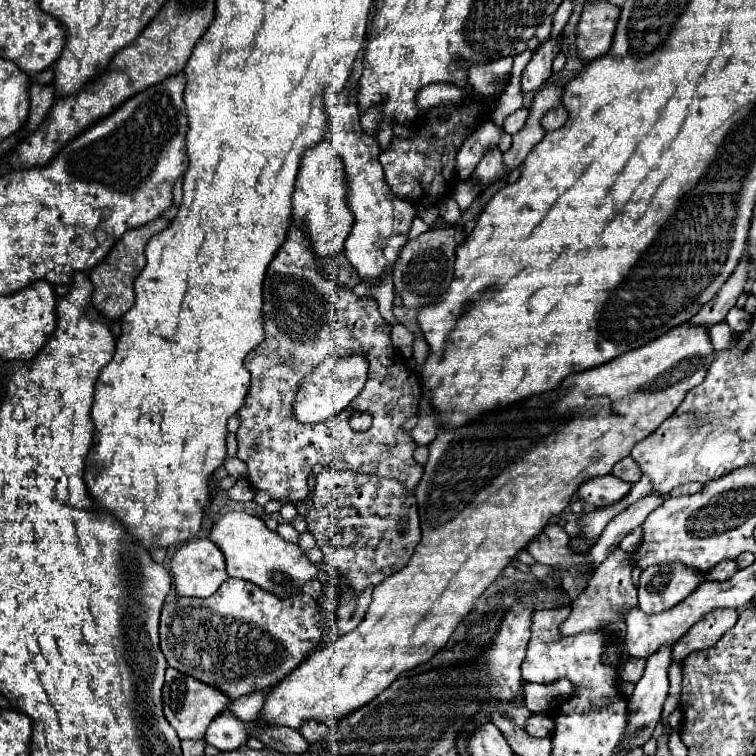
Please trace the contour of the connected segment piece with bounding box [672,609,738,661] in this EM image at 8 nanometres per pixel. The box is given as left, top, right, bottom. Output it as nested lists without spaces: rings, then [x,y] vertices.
[[[714,609],[712,613],[708,613],[696,625],[692,625],[692,629],[684,637],[680,637],[680,641],[676,641],[672,649],[674,661],[684,661],[684,657],[688,657],[690,653],[716,645],[724,631],[734,627],[736,619],[736,609]]]

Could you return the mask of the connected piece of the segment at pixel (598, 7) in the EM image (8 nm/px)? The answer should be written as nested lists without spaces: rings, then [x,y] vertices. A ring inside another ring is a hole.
[[[608,1],[588,3],[582,11],[576,31],[578,57],[584,61],[592,61],[608,53],[608,49],[612,47],[612,37],[618,19],[620,19],[620,7]]]

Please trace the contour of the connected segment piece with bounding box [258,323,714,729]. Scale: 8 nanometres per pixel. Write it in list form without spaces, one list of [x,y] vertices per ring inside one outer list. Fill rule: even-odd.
[[[690,323],[688,325],[678,325],[676,329],[670,329],[668,333],[664,333],[662,337],[658,337],[658,339],[654,339],[654,341],[650,341],[650,343],[646,343],[646,345],[634,349],[634,351],[628,351],[628,353],[624,353],[620,357],[614,357],[612,361],[608,361],[604,365],[598,365],[594,369],[586,369],[586,371],[578,371],[578,373],[568,375],[562,381],[562,389],[548,391],[548,397],[546,397],[546,393],[532,395],[528,399],[522,399],[522,401],[514,403],[514,409],[512,409],[512,405],[510,407],[500,407],[500,409],[482,413],[480,417],[476,417],[476,419],[472,419],[472,421],[468,421],[468,423],[464,423],[460,427],[440,427],[436,439],[428,445],[430,457],[428,457],[428,463],[424,465],[424,477],[422,477],[422,481],[418,483],[418,487],[414,491],[416,501],[418,501],[420,523],[422,523],[422,541],[416,547],[416,553],[412,555],[410,563],[404,569],[400,569],[398,573],[394,573],[392,577],[384,579],[380,585],[376,585],[376,589],[372,593],[372,603],[368,607],[368,613],[366,613],[364,621],[352,633],[340,637],[338,641],[326,645],[320,651],[316,649],[314,653],[310,653],[304,659],[304,663],[300,663],[288,677],[284,677],[276,687],[270,689],[258,721],[266,721],[266,723],[272,723],[272,725],[288,725],[288,727],[294,727],[294,729],[298,729],[304,719],[318,719],[318,721],[326,721],[328,725],[336,725],[342,717],[346,717],[348,713],[356,711],[358,707],[372,701],[372,697],[382,693],[402,671],[408,671],[408,669],[414,669],[420,663],[426,663],[438,649],[442,649],[446,645],[446,641],[454,633],[456,625],[470,613],[476,599],[502,573],[502,569],[510,563],[510,559],[520,549],[524,549],[544,529],[544,525],[554,515],[564,511],[564,507],[570,503],[570,497],[576,493],[578,485],[584,483],[586,479],[610,473],[612,467],[620,459],[630,455],[632,447],[638,441],[648,437],[666,417],[670,417],[676,411],[676,407],[682,403],[684,395],[692,387],[696,387],[696,385],[700,385],[704,381],[704,375],[706,375],[706,371],[708,371],[708,367],[712,363],[712,355],[714,355],[714,349],[710,345],[708,331],[704,327],[692,327]]]

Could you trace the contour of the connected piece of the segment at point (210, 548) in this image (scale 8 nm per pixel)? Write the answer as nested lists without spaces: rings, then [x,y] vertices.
[[[208,537],[204,539],[192,539],[178,547],[178,551],[172,557],[172,575],[174,575],[174,585],[178,595],[182,597],[208,597],[218,591],[218,587],[228,579],[226,573],[226,561],[224,553],[214,545]]]

